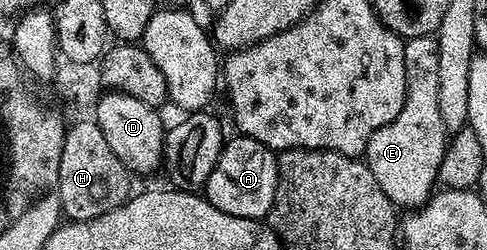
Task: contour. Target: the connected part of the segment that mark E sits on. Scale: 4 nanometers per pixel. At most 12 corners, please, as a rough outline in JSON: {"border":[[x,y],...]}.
{"border":[[434,34],[405,39],[406,99],[364,160],[395,207],[435,193],[448,131]]}

